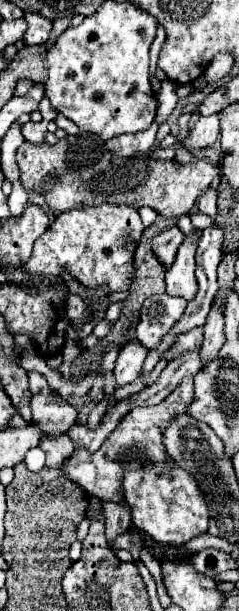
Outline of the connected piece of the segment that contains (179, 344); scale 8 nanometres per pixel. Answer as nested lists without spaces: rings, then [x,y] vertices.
[[[203,327],[191,329],[191,331],[187,331],[187,333],[179,333],[179,335],[177,335],[177,341],[161,355],[161,359],[173,361],[173,359],[177,359],[183,351],[197,351],[197,349],[201,347],[201,341],[203,341]]]

